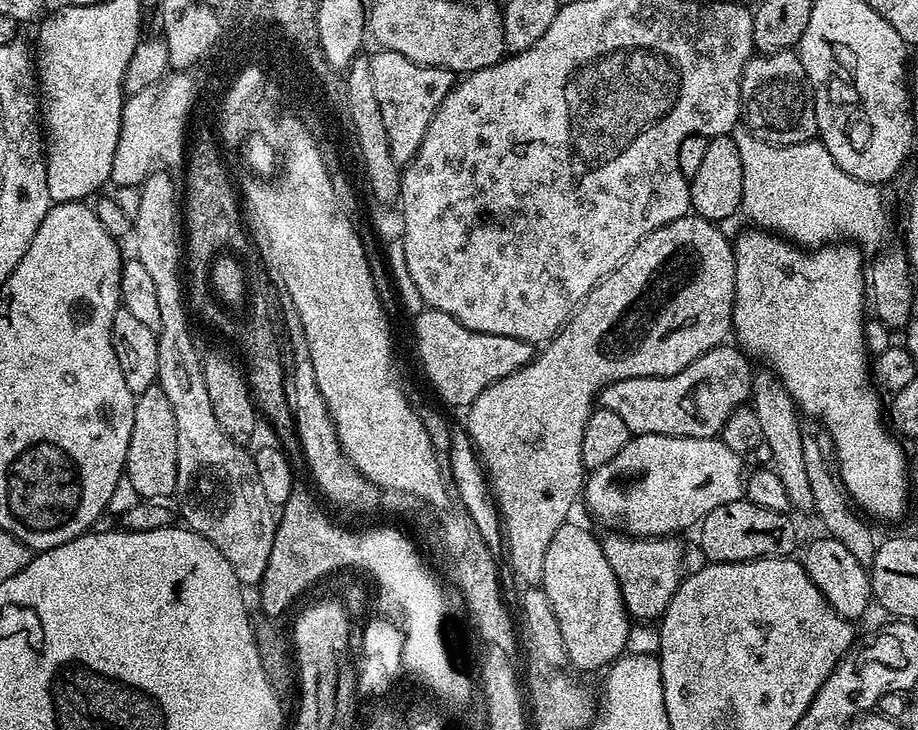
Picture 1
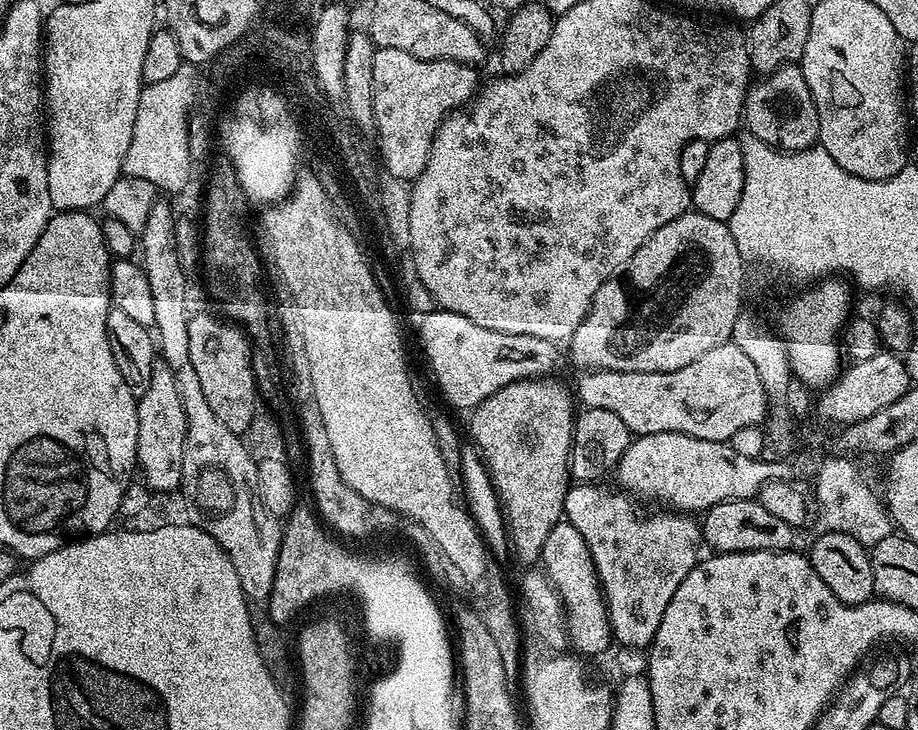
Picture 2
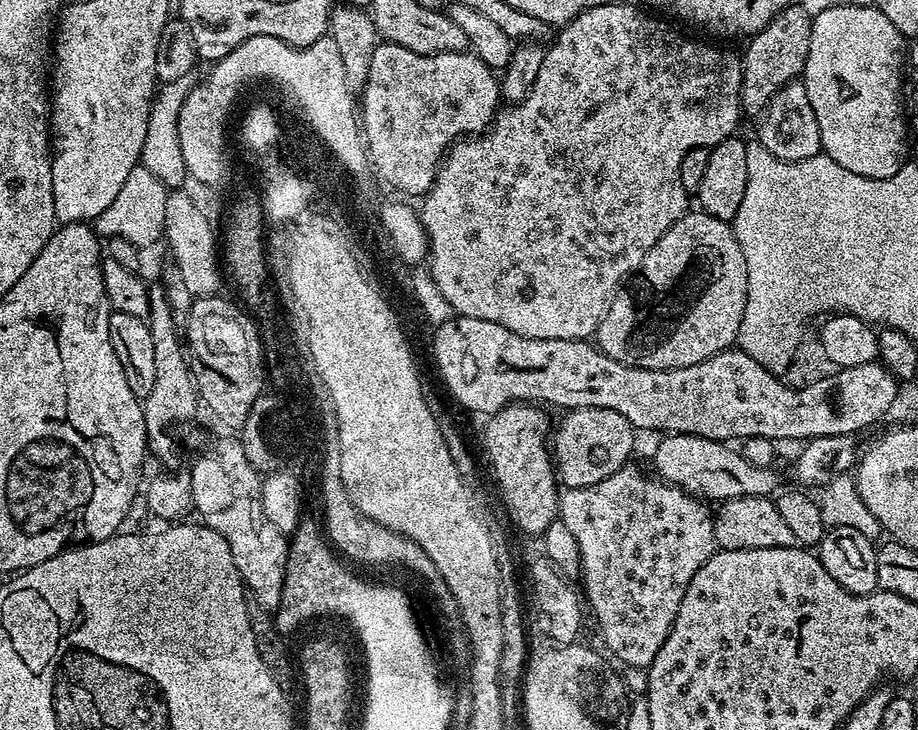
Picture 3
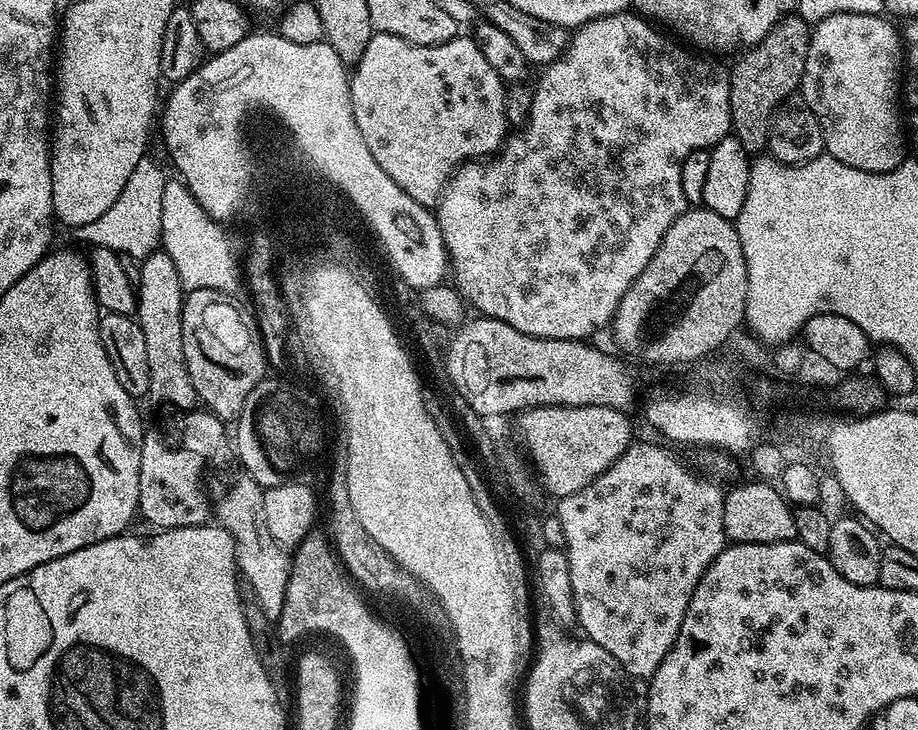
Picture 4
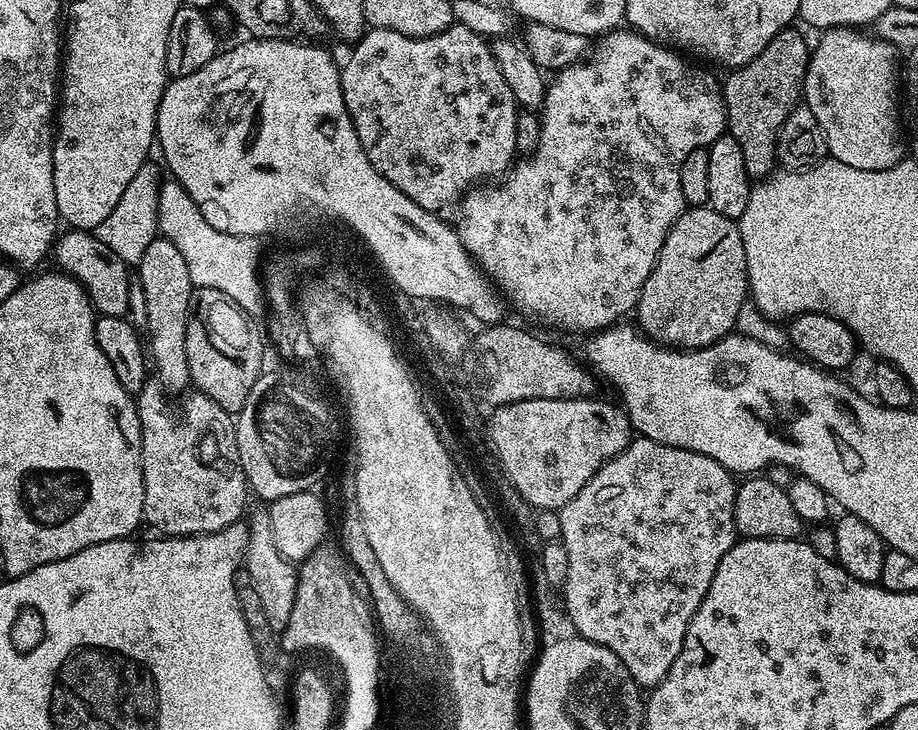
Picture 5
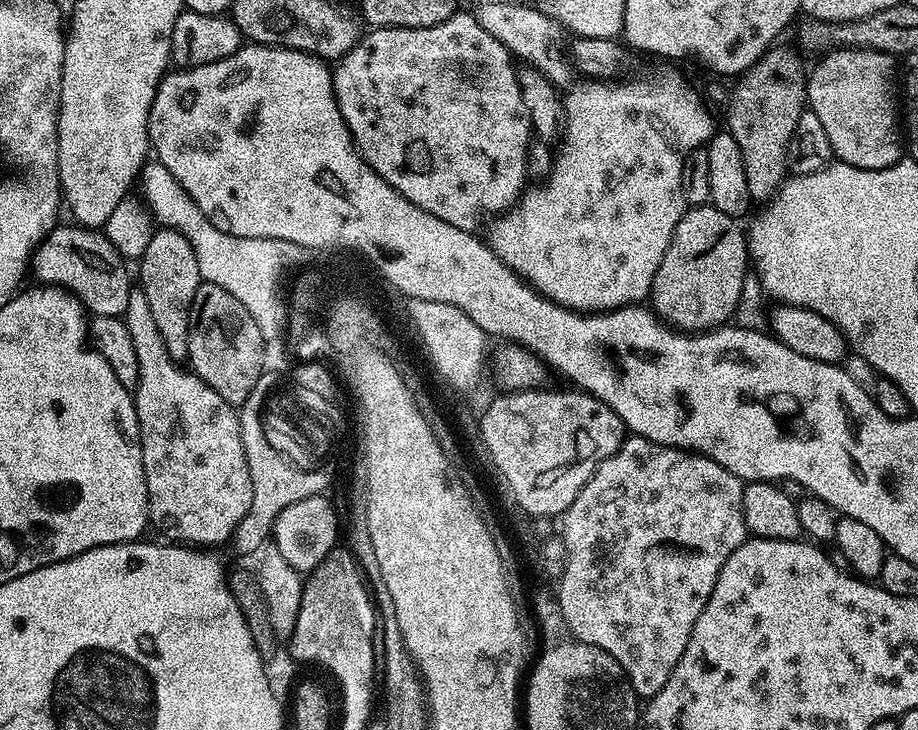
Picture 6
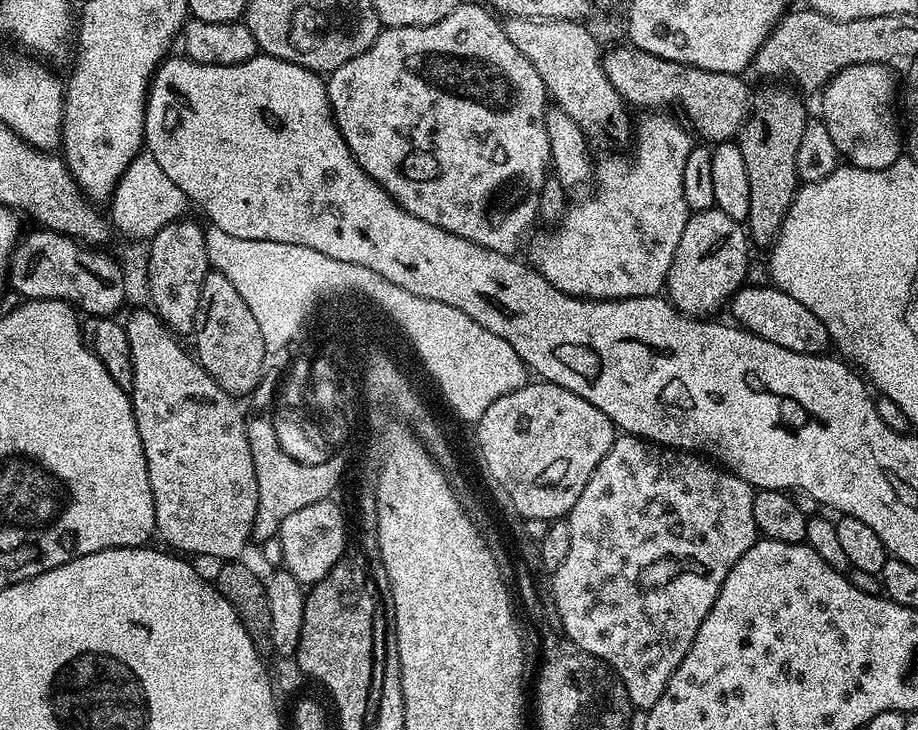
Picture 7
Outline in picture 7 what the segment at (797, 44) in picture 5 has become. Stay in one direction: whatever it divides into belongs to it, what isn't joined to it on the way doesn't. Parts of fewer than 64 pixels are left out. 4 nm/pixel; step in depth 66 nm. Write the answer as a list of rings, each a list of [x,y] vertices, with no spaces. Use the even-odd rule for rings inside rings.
[[[772,82],[769,88],[764,88],[754,96],[754,107],[744,122],[743,128],[738,133],[738,143],[742,150],[742,158],[746,162],[746,175],[750,177],[750,214],[746,221],[747,231],[753,245],[771,245],[780,232],[782,222],[792,200],[796,196],[798,177],[796,175],[796,159],[798,158],[798,146],[802,143],[802,130],[806,130],[810,119],[810,113],[806,105],[800,101],[801,93],[795,87],[783,88],[783,83]]]

